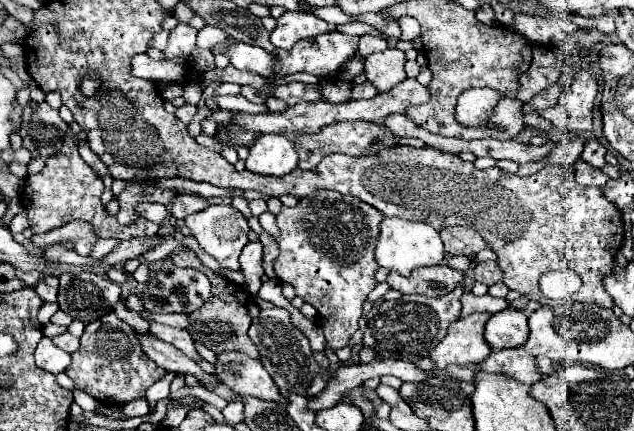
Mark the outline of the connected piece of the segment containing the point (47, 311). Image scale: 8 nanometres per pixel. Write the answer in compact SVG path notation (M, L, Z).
M57 302L55 303L43 303L43 306L41 306L38 314L37 319L41 323L41 325L47 324L51 317L59 310L59 304Z

